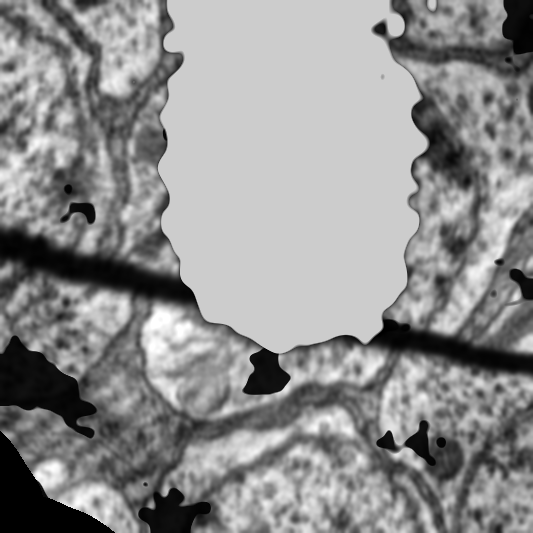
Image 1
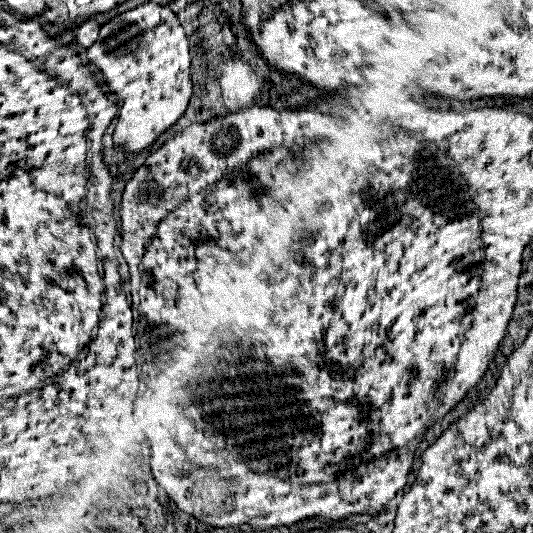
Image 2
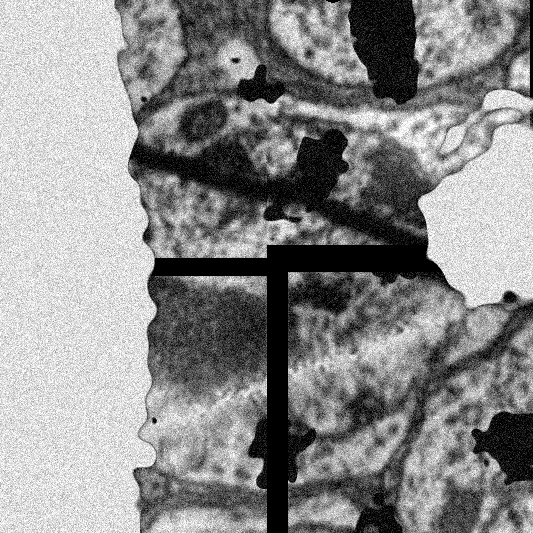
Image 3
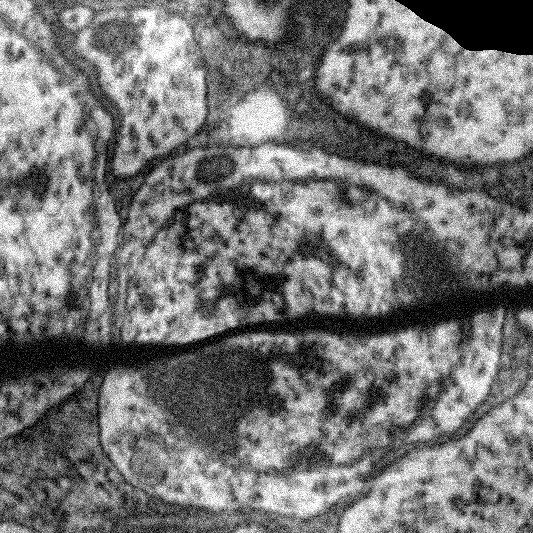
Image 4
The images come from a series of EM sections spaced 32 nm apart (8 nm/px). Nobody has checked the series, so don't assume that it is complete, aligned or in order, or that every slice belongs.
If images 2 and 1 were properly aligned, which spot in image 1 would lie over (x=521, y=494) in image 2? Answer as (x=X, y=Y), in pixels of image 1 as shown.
(x=484, y=398)

